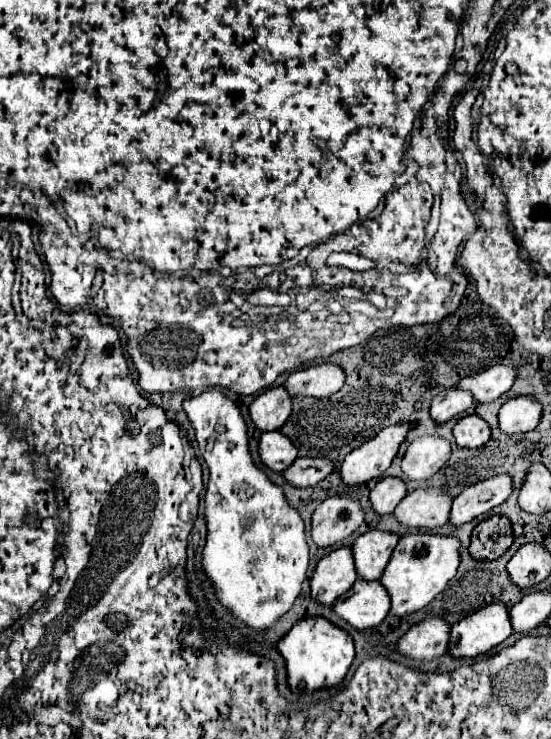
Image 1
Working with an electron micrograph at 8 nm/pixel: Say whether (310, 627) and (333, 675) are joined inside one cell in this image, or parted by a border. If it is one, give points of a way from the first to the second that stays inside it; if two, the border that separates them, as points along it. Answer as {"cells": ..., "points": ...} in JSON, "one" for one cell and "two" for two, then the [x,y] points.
{"cells":"one","points":[[313,650]]}

